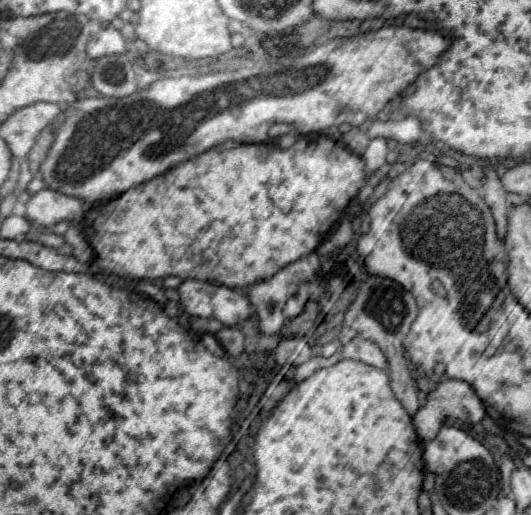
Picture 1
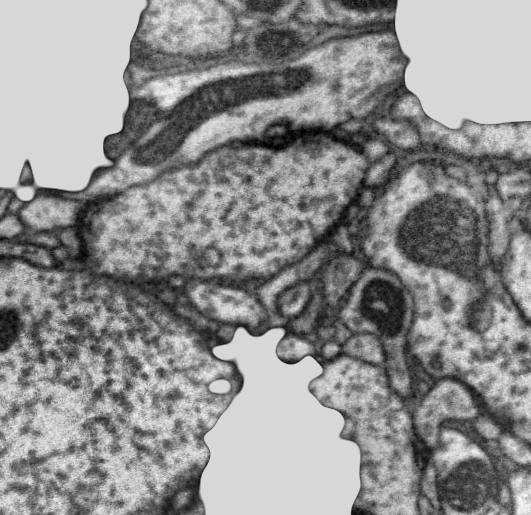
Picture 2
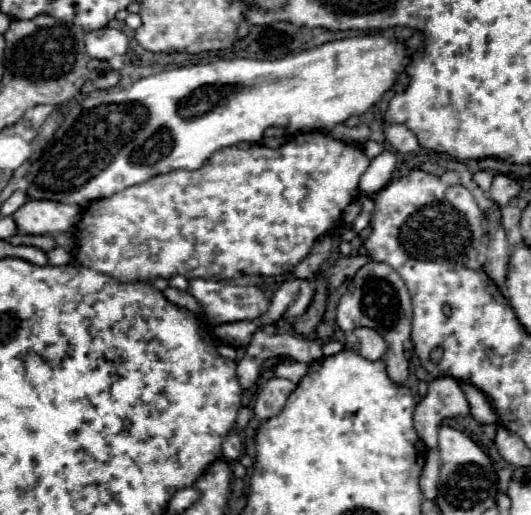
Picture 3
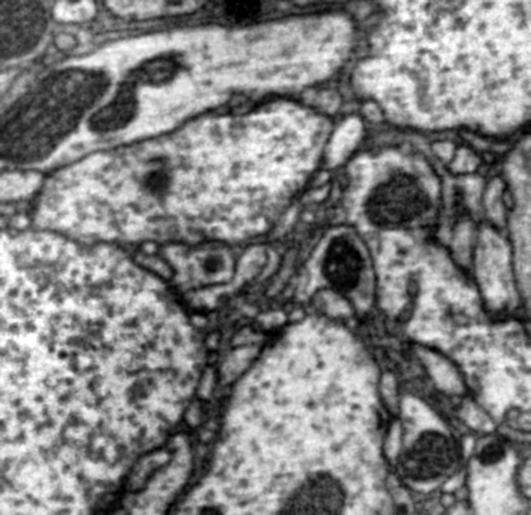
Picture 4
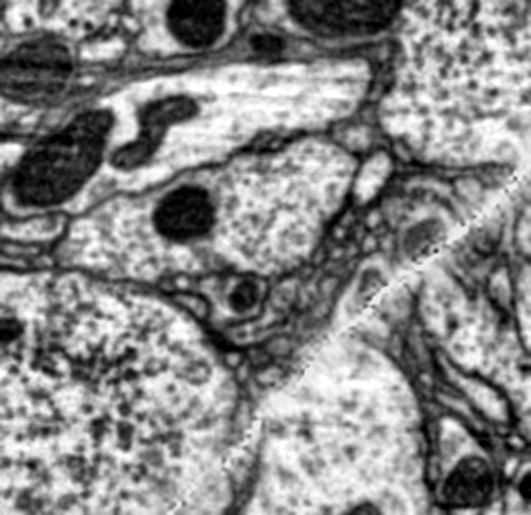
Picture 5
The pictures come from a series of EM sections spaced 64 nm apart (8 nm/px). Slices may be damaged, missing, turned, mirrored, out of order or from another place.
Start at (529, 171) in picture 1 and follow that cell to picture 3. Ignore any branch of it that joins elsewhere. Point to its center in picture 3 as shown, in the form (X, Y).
(505, 187)

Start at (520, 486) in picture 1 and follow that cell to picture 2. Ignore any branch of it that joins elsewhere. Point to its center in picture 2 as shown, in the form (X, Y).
(528, 489)

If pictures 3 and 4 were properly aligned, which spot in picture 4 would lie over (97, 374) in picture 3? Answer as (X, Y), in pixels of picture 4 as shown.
(61, 339)

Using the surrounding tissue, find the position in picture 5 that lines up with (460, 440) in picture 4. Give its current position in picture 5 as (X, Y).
(502, 465)

